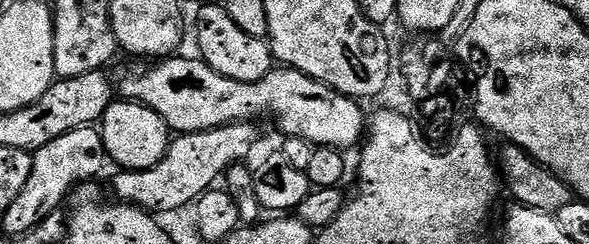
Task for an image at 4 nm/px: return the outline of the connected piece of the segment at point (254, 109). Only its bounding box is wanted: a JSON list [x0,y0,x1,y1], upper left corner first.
[120,56,368,152]

